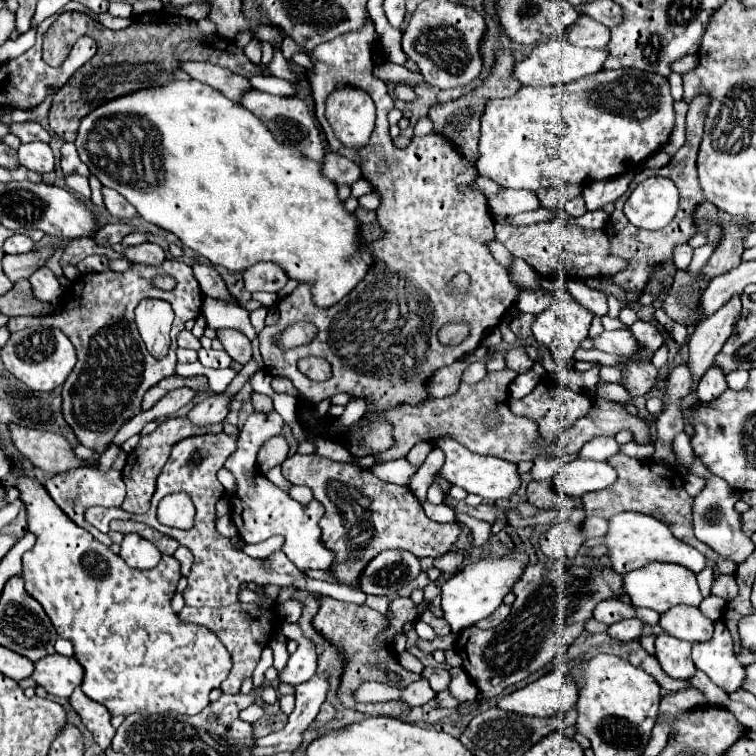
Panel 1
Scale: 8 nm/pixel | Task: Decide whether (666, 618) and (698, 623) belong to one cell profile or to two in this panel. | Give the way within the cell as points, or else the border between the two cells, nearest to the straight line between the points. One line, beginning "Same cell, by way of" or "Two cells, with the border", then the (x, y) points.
Same cell, by way of (694, 619)

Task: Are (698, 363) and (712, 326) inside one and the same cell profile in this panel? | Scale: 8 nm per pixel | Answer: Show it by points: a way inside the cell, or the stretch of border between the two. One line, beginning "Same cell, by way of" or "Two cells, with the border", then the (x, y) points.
Same cell, by way of (704, 345)

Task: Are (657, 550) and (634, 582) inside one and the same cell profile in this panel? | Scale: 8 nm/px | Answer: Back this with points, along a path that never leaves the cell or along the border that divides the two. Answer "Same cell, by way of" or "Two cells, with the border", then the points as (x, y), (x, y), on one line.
Two cells, with the border (624, 574), (642, 569), (654, 562), (659, 562), (682, 565), (696, 576)

